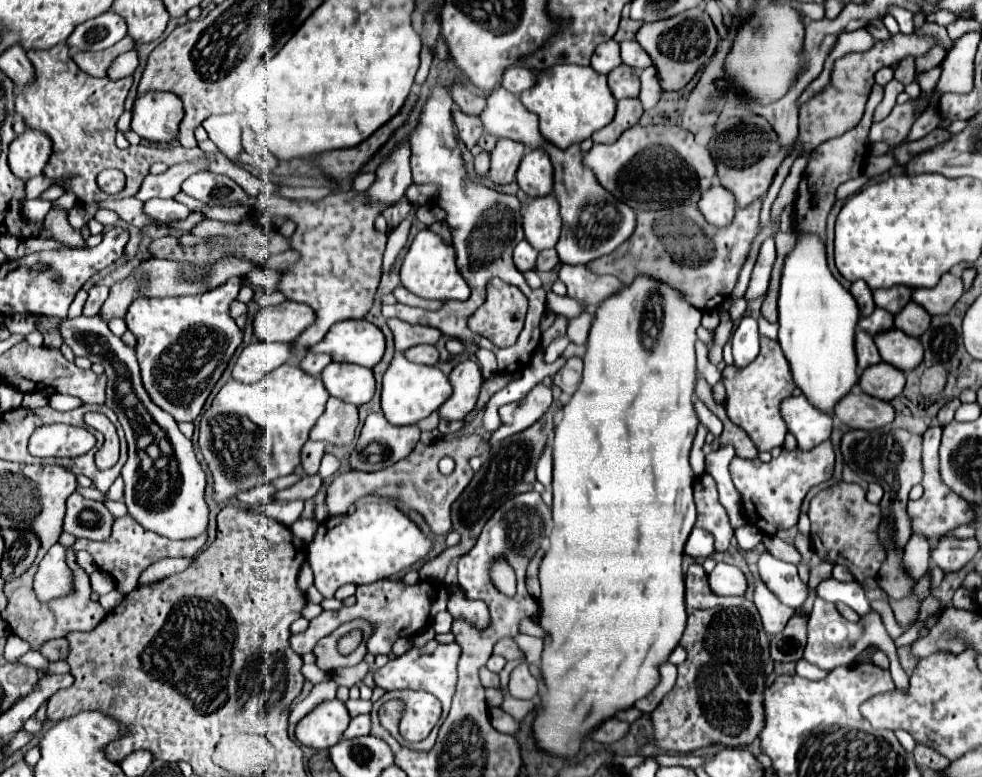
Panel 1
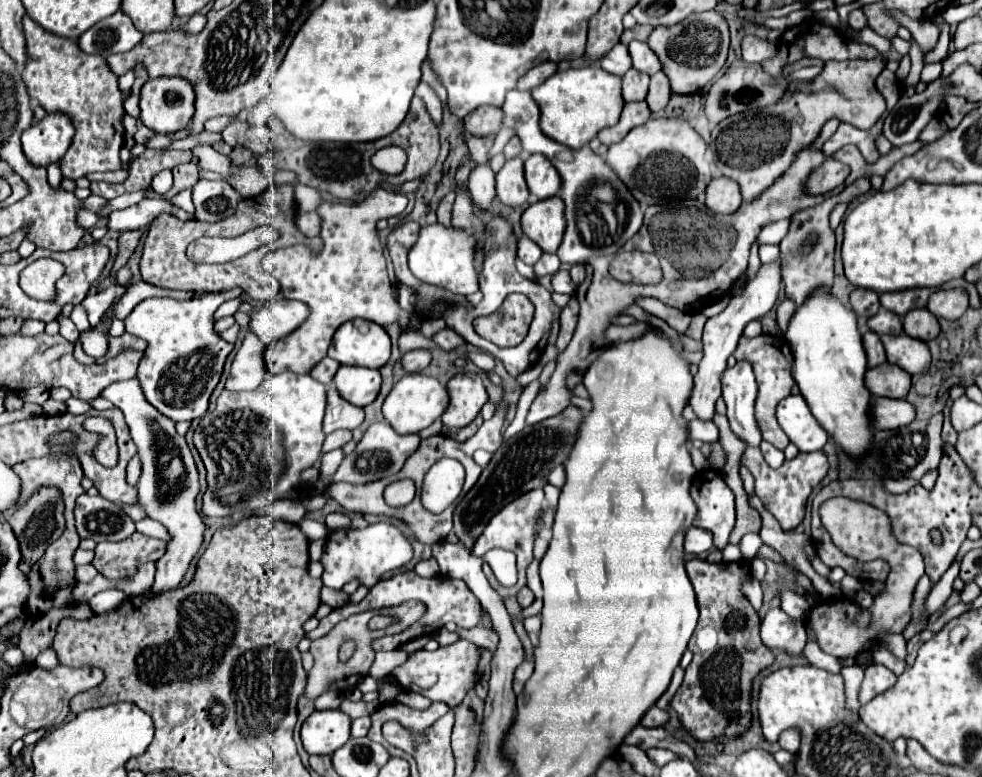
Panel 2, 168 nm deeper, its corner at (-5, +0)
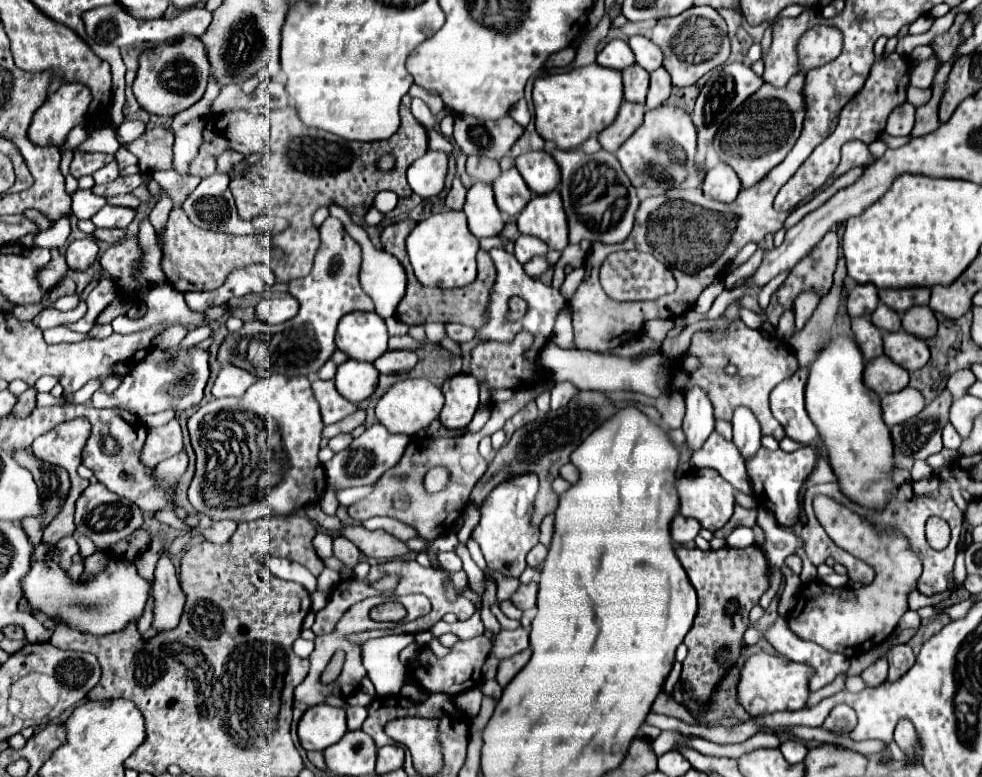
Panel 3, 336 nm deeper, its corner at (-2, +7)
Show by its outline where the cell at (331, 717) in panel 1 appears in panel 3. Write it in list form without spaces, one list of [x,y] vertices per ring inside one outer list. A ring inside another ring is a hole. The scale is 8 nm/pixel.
[[[330,704],[310,706],[298,722],[298,738],[304,750],[324,750],[336,744],[346,732],[344,708],[334,708]]]

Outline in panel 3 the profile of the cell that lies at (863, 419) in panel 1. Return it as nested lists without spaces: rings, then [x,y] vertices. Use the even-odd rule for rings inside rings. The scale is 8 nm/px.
[[[904,388],[902,392],[894,392],[882,398],[882,412],[884,422],[888,426],[902,424],[910,418],[914,418],[924,408],[924,396],[914,388]]]

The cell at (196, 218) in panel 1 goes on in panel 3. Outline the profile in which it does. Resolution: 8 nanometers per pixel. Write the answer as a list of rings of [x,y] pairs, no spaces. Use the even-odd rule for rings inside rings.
[[[96,228],[96,232],[92,234],[92,238],[104,240],[108,244],[116,244],[118,240],[124,238],[124,230],[100,230],[100,228]]]

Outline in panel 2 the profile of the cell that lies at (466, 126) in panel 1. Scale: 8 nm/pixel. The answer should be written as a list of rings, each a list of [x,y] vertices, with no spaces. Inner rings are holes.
[[[471,135],[467,139],[467,147],[471,153],[471,159],[475,159],[479,165],[487,161],[487,153],[493,145],[493,137],[479,137],[479,135]]]

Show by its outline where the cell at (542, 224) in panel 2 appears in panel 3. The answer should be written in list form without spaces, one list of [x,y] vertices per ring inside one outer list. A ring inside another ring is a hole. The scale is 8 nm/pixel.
[[[554,190],[534,196],[518,216],[518,230],[540,238],[550,250],[564,250],[568,246],[568,220],[562,208],[560,192]]]

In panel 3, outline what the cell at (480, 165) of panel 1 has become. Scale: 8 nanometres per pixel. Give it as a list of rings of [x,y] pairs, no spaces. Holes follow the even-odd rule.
[[[472,184],[466,196],[464,214],[468,216],[468,228],[476,238],[498,236],[504,228],[502,214],[494,204],[494,192],[488,184]]]

